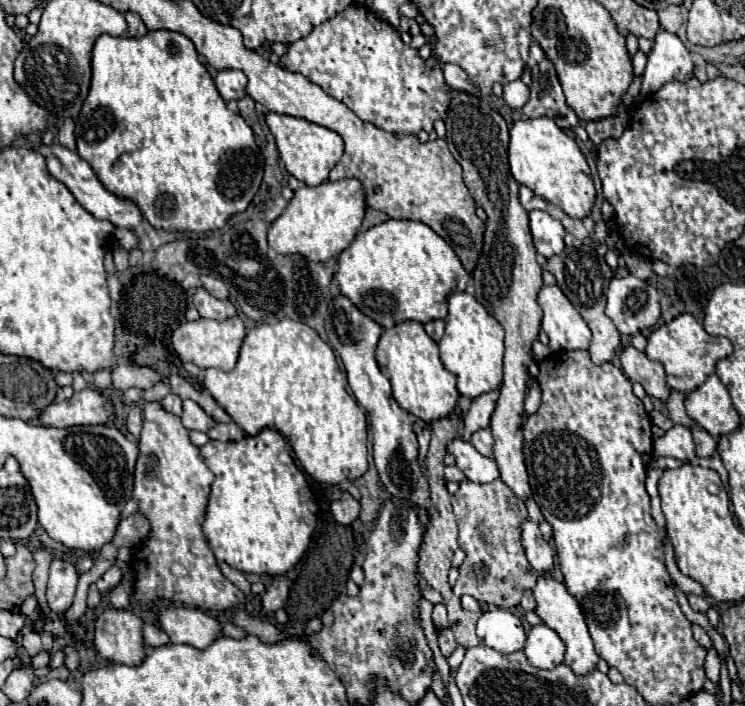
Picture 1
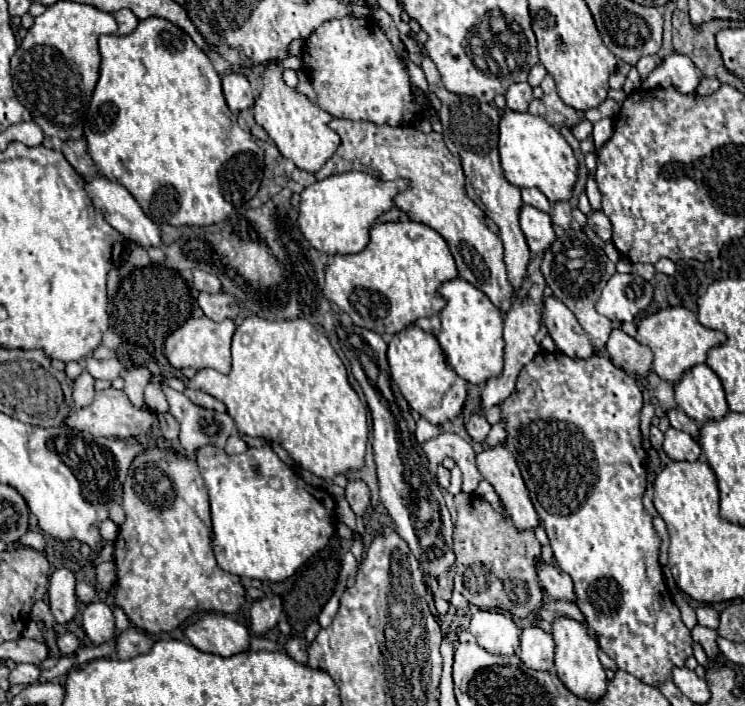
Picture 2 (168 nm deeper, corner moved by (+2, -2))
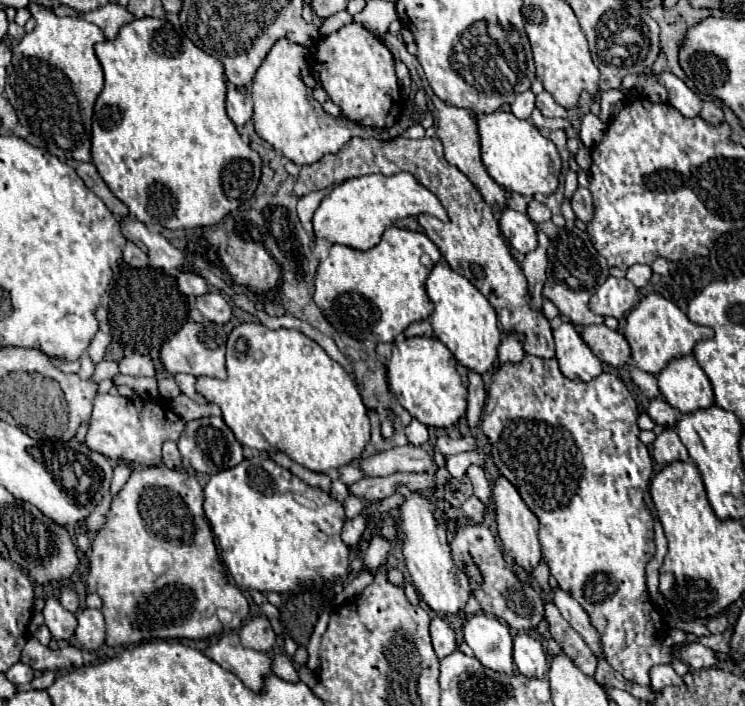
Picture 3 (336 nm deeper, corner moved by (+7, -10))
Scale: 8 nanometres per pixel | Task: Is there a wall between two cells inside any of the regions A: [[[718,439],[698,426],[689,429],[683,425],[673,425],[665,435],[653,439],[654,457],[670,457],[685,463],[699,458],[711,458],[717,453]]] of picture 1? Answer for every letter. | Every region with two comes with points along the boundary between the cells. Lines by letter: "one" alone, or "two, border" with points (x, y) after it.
A: two, border (691, 429), (695, 454), (697, 456)

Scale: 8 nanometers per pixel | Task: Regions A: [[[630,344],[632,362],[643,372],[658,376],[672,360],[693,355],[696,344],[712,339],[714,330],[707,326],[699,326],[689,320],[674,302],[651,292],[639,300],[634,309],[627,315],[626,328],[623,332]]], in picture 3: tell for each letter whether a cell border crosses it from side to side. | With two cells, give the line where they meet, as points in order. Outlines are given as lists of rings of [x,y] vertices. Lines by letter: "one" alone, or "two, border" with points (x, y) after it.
A: one

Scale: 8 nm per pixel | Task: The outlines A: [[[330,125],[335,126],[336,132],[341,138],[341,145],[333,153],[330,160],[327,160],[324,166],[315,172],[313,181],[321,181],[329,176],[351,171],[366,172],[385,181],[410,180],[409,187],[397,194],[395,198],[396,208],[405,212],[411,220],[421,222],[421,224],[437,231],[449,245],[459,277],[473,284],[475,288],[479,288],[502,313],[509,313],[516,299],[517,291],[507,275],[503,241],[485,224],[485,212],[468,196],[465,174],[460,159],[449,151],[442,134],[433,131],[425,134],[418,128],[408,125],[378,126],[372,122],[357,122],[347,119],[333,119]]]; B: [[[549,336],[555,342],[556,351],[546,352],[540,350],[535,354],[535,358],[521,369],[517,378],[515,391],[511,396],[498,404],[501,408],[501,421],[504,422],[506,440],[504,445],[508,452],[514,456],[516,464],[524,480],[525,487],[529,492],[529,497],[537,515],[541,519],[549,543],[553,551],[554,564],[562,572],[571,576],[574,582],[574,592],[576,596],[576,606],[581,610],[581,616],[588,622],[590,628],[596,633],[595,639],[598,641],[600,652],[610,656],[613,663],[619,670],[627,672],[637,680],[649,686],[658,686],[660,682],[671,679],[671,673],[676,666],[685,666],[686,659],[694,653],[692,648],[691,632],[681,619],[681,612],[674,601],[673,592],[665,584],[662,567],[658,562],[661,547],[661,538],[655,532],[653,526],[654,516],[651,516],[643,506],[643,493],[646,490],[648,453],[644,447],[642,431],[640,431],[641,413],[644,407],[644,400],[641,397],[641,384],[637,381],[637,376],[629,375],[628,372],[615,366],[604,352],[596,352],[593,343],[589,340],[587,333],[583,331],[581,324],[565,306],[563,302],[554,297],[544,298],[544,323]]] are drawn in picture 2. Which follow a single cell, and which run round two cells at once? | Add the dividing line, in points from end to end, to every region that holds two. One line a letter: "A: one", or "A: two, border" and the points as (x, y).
A: one
B: two, border (556, 351), (561, 351), (571, 358), (579, 359), (586, 359), (597, 352)

